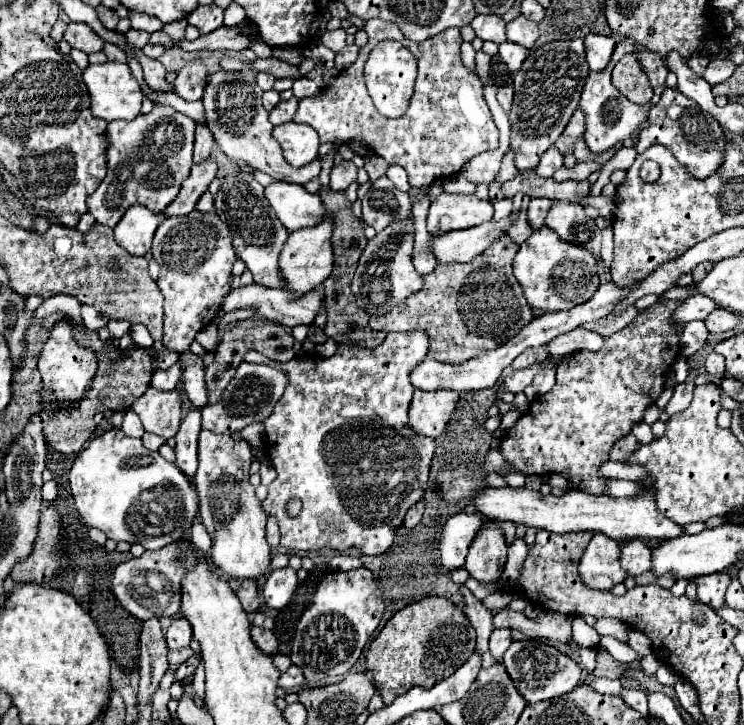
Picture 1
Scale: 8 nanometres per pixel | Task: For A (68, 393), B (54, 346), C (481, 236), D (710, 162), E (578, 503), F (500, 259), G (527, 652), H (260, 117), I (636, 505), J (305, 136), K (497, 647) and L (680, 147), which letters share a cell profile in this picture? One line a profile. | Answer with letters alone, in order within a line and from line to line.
A B
C
D L
E I
F
G
H
J
K

